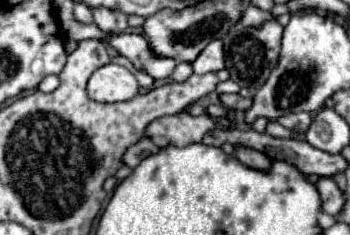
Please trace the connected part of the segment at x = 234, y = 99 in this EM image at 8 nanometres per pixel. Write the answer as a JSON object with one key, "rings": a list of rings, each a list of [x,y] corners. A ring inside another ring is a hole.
{"rings":[[[221,94],[221,104],[227,108],[227,110],[239,110],[239,112],[245,112],[249,106],[251,106],[251,98],[241,98],[239,94]]]}

